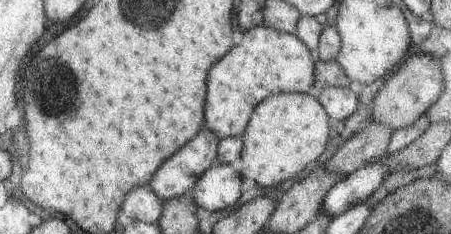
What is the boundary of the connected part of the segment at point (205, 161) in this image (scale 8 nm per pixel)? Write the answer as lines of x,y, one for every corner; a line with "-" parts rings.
201,129
173,157
161,163
147,183
151,191
162,200
188,195
198,176
213,165
218,141
216,135

